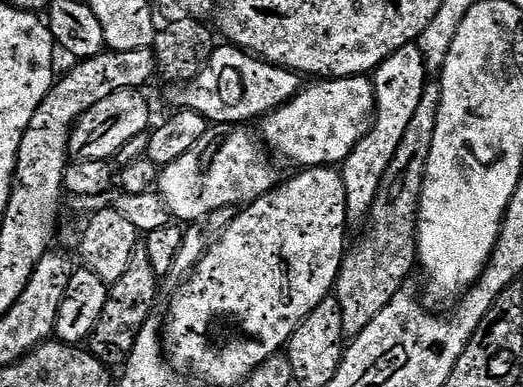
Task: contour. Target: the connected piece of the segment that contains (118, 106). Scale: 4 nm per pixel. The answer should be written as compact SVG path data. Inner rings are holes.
M136 89L119 90L87 110L74 125L69 139L68 156L73 161L103 161L120 154L131 139L150 128L149 105ZM149 125L149 126L148 126ZM146 128L146 129L145 129Z

